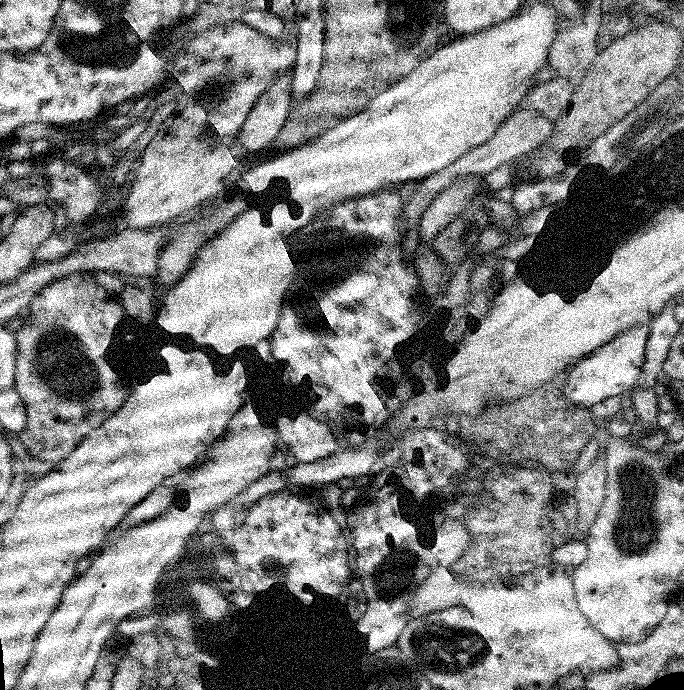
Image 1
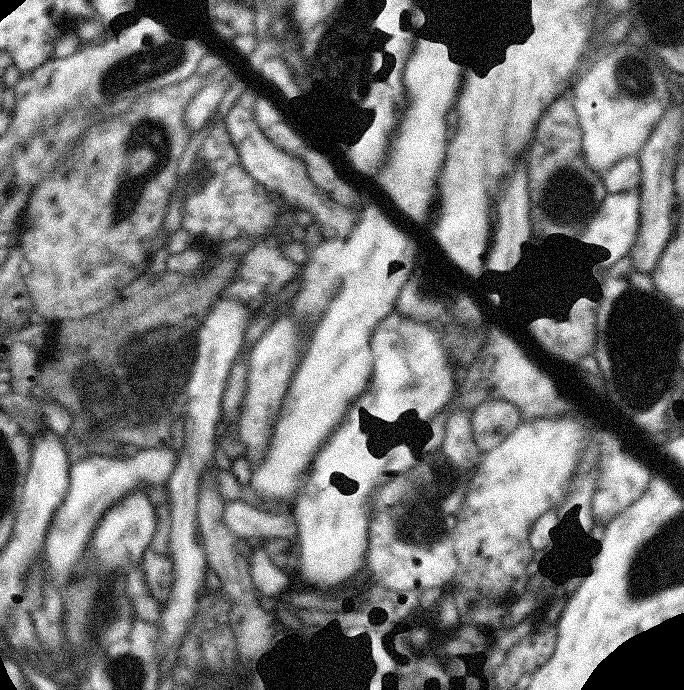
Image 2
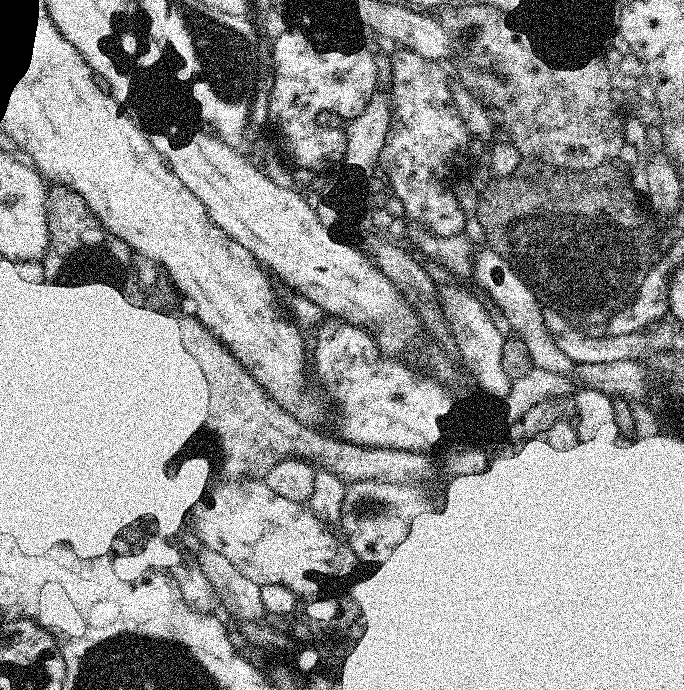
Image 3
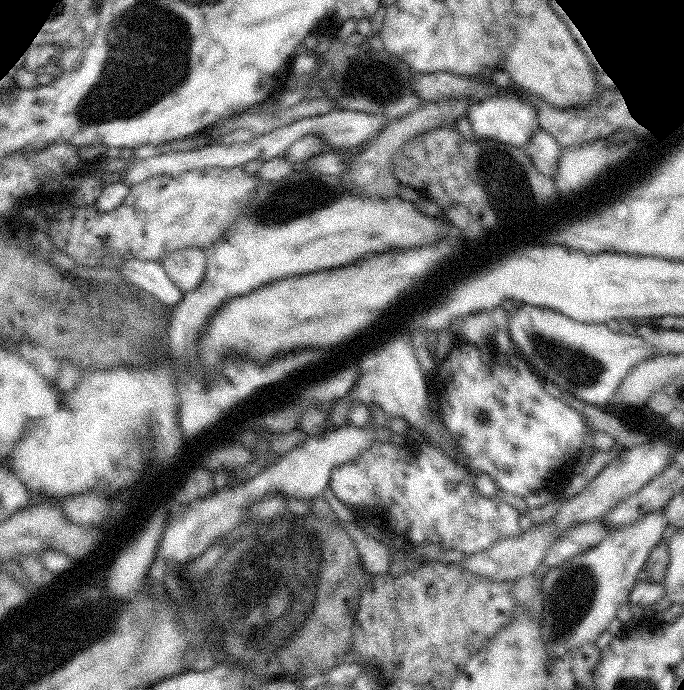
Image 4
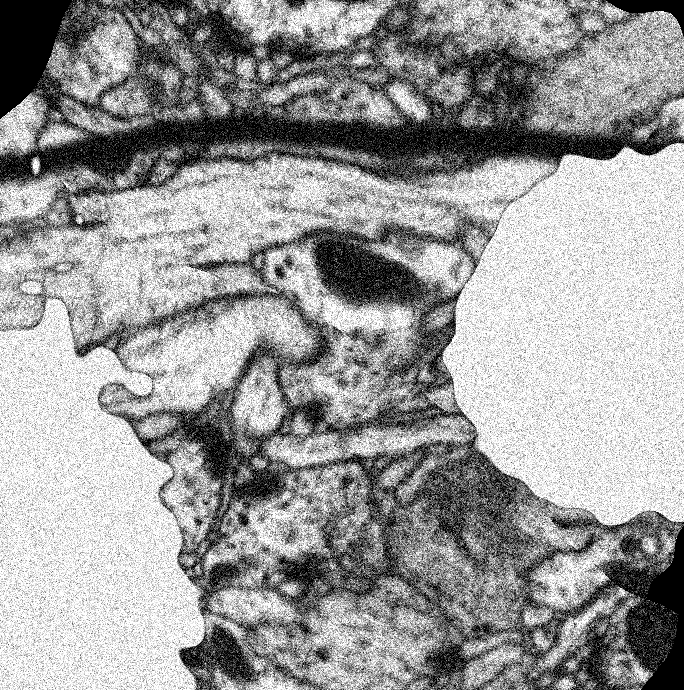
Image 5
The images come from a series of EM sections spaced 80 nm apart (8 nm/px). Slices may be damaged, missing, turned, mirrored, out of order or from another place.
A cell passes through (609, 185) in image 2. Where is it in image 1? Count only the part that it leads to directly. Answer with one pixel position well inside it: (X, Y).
(10, 409)

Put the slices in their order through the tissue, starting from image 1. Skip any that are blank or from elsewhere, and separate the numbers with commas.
1, 5, 4, 3, 2

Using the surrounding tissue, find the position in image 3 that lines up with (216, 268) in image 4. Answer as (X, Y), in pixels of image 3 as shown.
(277, 455)

